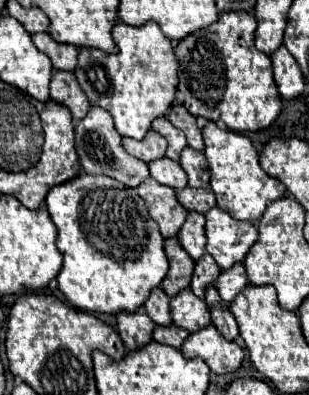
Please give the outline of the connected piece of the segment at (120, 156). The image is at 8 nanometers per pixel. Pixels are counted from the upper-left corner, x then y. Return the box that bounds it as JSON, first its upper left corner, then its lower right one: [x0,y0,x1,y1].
[75,105,149,187]

